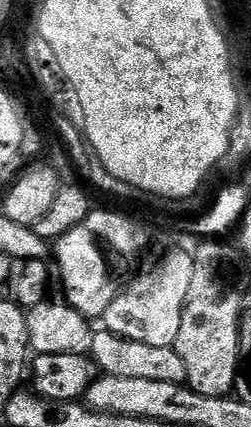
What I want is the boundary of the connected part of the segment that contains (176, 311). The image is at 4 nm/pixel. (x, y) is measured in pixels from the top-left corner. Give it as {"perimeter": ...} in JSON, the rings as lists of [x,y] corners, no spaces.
{"perimeter":[[[137,277],[113,299],[111,306],[103,312],[102,328],[108,333],[116,333],[119,337],[124,337],[127,341],[149,343],[149,347],[170,349],[177,339],[177,331],[181,329],[181,311],[187,286],[183,283],[155,285],[151,277]]]}

